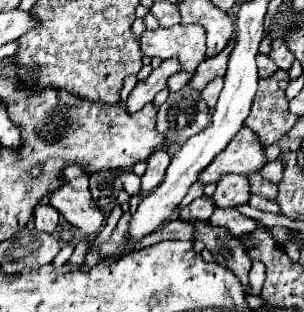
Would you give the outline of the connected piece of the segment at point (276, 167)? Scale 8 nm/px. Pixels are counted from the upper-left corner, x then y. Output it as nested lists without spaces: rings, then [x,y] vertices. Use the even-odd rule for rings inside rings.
[[[273,160],[273,162],[267,162],[263,168],[261,168],[261,174],[263,178],[267,178],[269,182],[279,182],[281,178],[281,172],[283,172],[283,166],[279,160]]]

